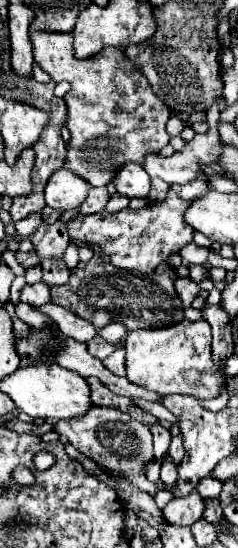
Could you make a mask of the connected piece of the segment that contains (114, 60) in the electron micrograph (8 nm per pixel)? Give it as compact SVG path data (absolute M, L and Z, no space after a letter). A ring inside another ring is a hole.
M30 32L30 40L40 68L46 70L52 80L68 80L72 84L72 90L64 96L68 102L66 128L70 130L64 168L72 170L76 176L84 176L90 186L108 186L124 164L142 164L144 156L158 154L168 144L168 106L152 92L146 76L120 48L104 48L104 52L88 60L78 60L72 48L72 34ZM96 138L108 138L108 146L100 150L88 148L88 142Z

